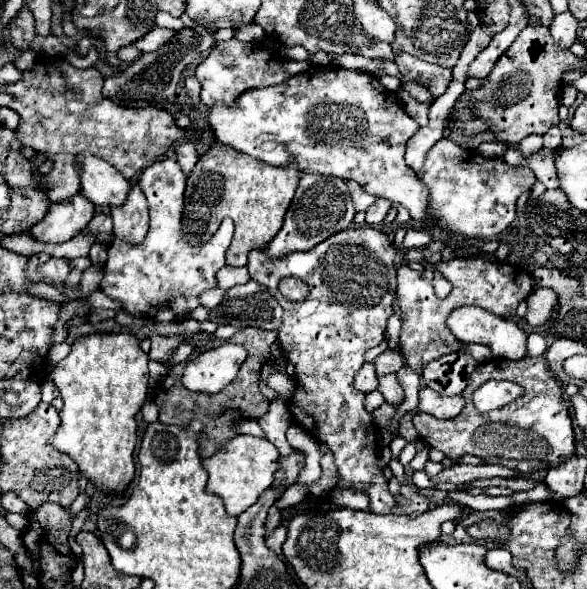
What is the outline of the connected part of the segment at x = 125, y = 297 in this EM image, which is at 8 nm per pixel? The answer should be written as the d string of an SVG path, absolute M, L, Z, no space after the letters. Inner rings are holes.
M172 158L160 160L148 166L140 178L138 186L148 198L150 206L150 230L146 240L140 246L130 246L118 238L108 246L106 274L100 282L102 292L110 298L120 300L122 308L130 314L142 314L146 320L170 322L174 318L186 318L196 306L200 306L198 296L206 288L216 288L216 272L226 266L224 254L230 246L234 224L230 218L224 218L218 232L210 242L202 246L190 246L182 236L182 208L184 208L184 188L186 176L180 170L180 164Z

